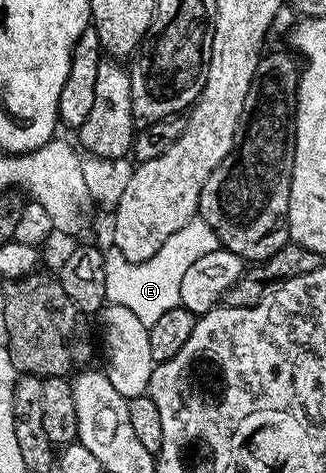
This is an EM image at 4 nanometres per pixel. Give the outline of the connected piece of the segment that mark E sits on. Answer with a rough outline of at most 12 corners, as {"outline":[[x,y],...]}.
{"outline":[[200,218],[141,263],[105,252],[105,299],[145,326],[178,307],[193,262],[218,247]]}

